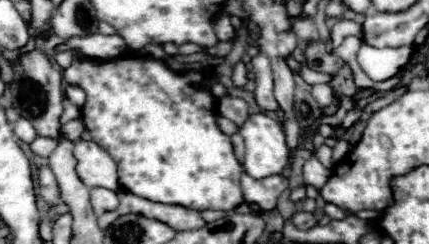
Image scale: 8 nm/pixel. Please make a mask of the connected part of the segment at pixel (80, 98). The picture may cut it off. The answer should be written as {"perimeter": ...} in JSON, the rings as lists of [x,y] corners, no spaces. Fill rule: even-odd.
{"perimeter":[[[67,85],[67,87],[65,87],[65,95],[67,95],[67,99],[69,99],[71,103],[75,103],[75,105],[83,107],[83,103],[85,103],[85,91],[83,91],[81,87]]]}

